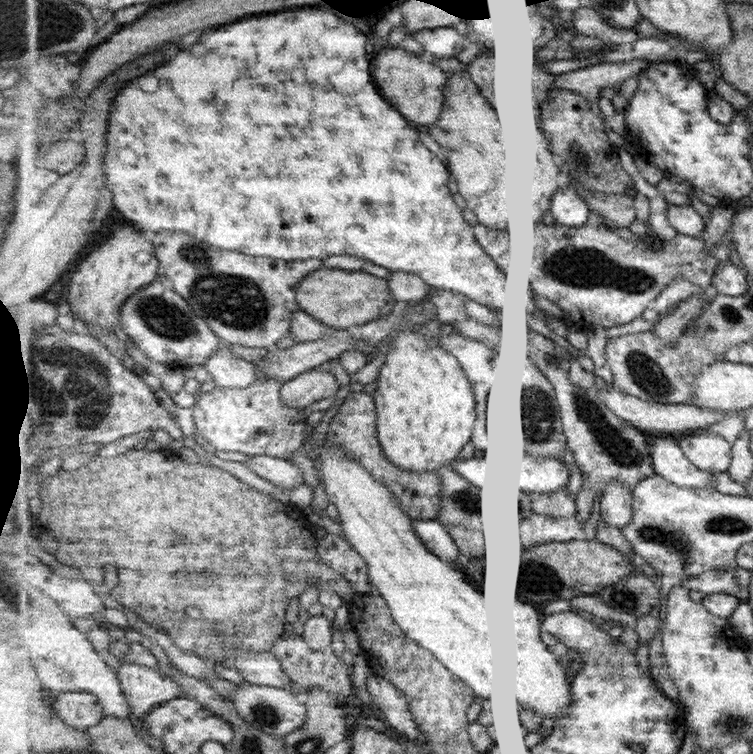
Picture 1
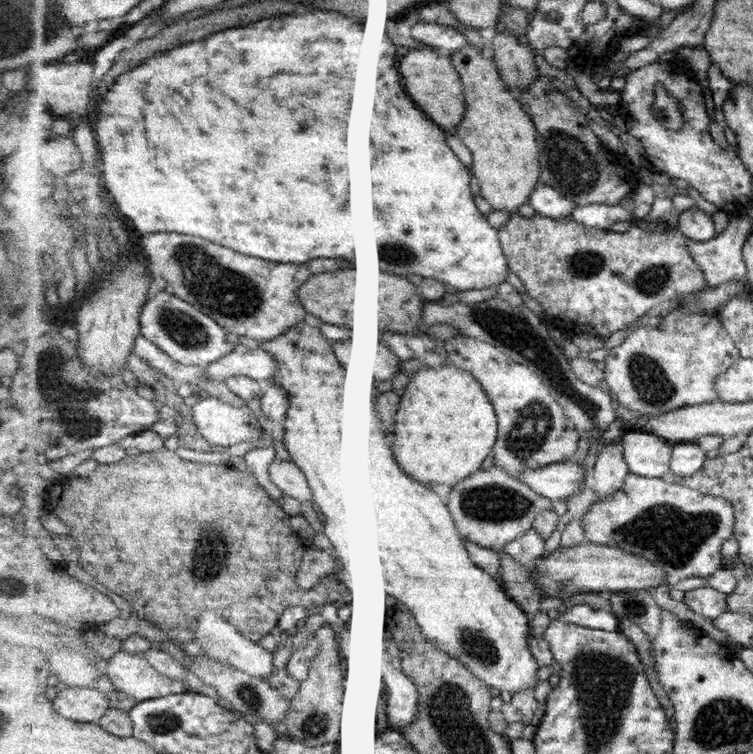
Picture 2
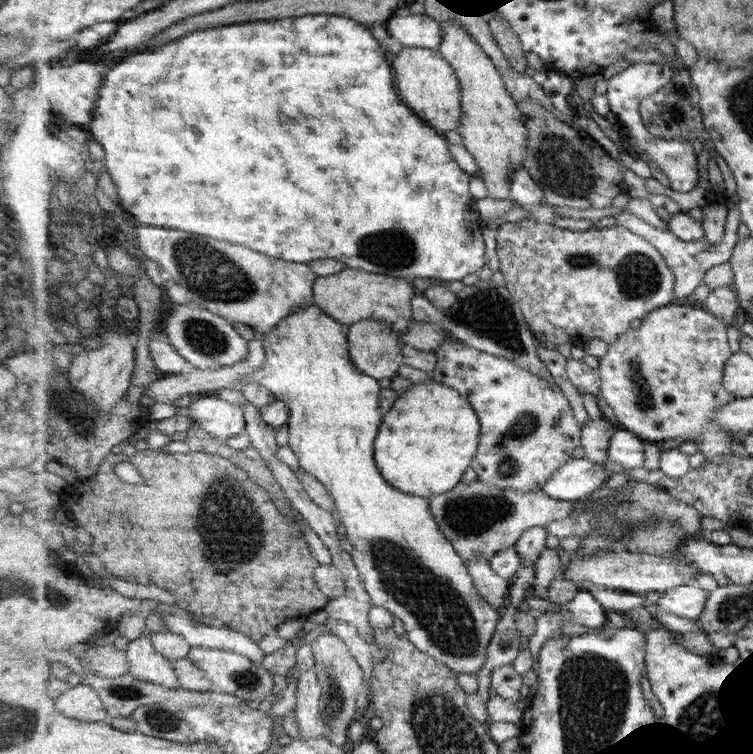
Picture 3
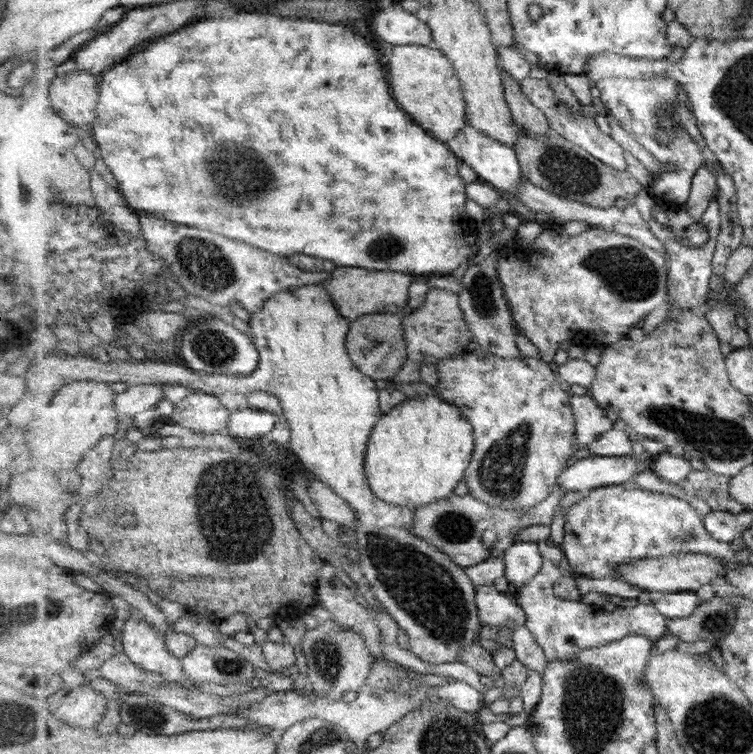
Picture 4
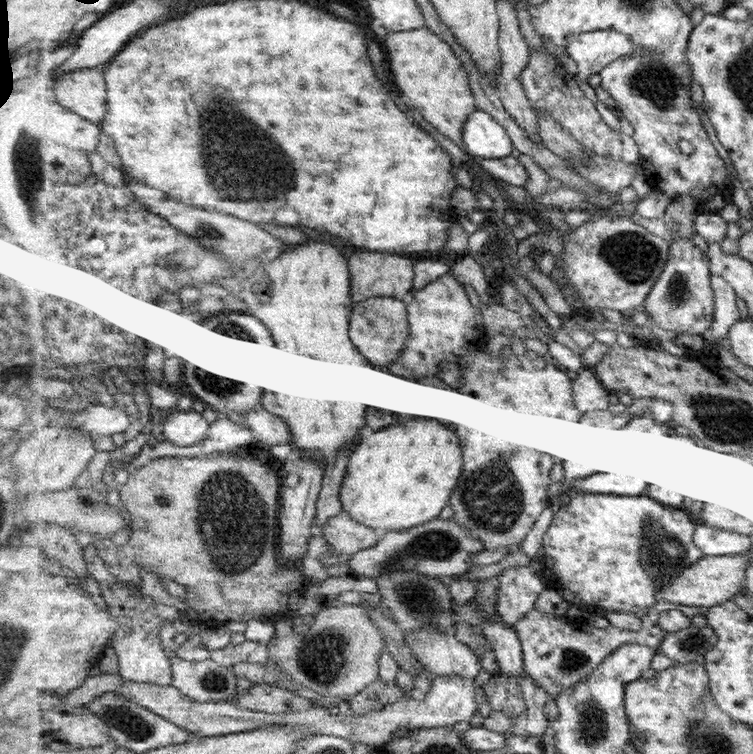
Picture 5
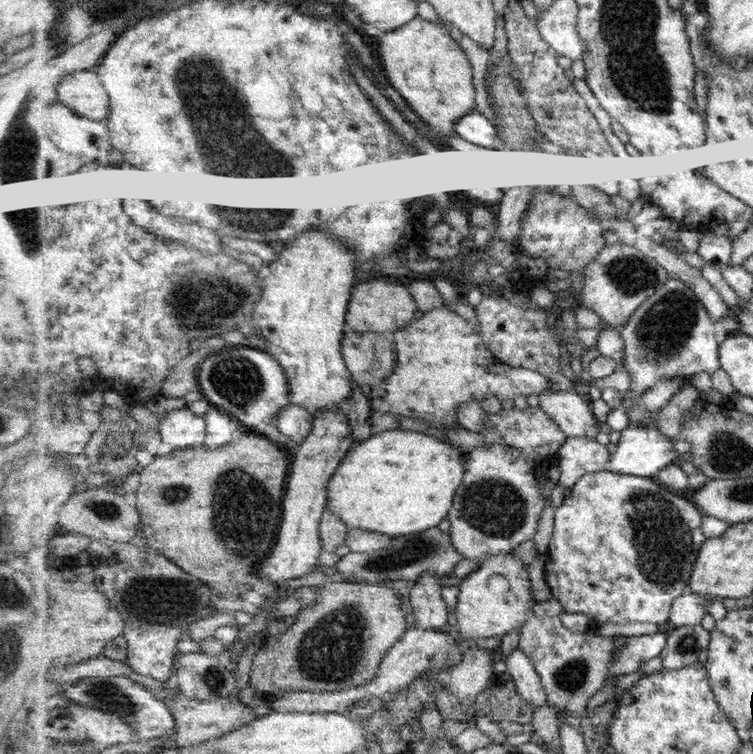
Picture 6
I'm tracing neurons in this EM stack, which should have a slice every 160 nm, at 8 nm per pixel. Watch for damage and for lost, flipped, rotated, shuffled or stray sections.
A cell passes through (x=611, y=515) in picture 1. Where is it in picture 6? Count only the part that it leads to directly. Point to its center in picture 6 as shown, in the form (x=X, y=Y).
(x=571, y=412)

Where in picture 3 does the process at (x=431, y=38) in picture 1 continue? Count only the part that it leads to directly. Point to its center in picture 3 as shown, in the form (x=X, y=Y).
(x=418, y=31)

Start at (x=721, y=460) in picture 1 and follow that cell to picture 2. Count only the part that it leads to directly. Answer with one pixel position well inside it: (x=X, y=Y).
(x=688, y=458)

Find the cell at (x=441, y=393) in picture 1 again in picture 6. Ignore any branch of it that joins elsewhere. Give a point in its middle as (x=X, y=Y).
(x=399, y=483)

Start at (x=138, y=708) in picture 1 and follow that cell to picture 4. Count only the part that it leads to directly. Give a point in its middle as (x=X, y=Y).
(x=143, y=643)

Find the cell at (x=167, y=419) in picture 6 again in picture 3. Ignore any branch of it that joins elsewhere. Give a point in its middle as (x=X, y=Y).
(x=219, y=418)

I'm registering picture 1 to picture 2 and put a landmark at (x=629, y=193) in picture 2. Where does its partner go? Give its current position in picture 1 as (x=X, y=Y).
(x=627, y=193)

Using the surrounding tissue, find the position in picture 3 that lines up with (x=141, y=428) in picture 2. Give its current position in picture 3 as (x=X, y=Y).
(x=151, y=428)

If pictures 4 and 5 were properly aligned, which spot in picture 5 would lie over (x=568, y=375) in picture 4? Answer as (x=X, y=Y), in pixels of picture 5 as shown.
(x=573, y=360)

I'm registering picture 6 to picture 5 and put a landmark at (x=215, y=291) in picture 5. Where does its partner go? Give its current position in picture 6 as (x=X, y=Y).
(x=210, y=317)

